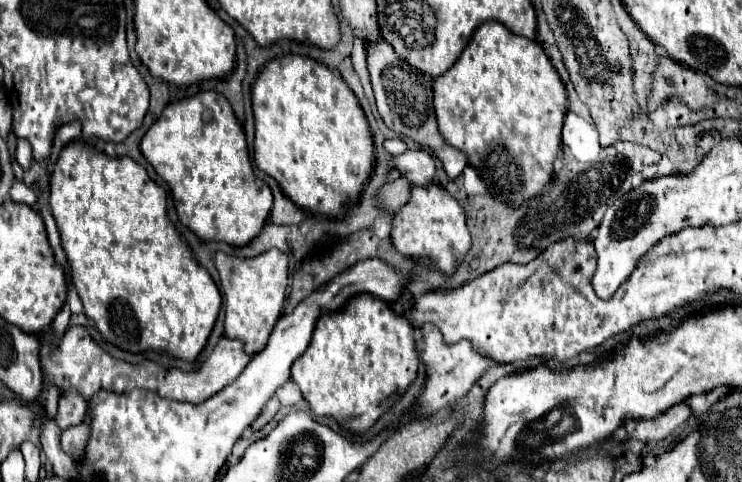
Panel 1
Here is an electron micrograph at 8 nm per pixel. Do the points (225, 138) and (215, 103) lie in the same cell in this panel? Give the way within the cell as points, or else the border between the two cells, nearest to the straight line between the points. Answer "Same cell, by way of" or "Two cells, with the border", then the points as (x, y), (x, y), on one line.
Same cell, by way of (220, 129), (219, 117)

